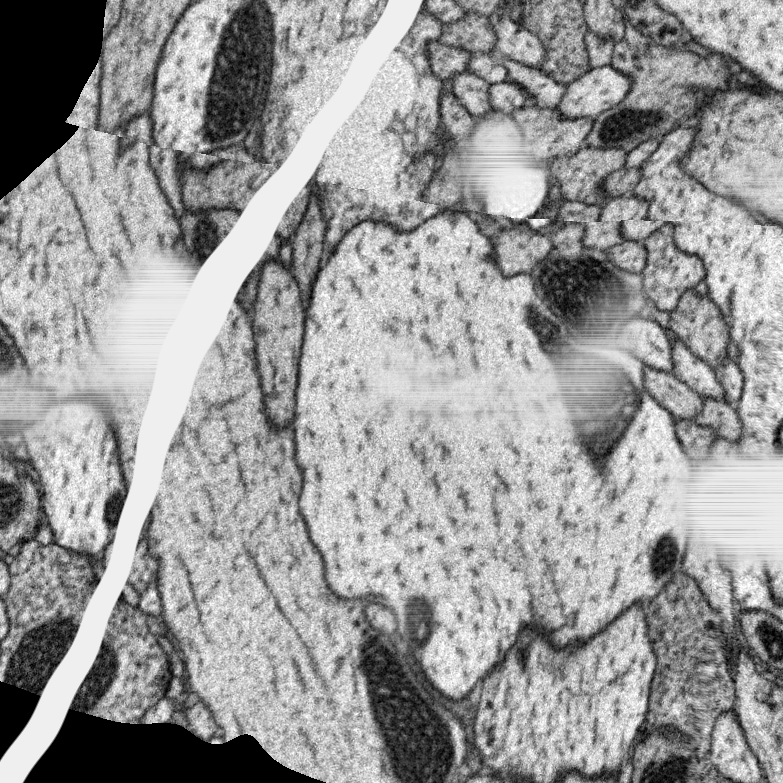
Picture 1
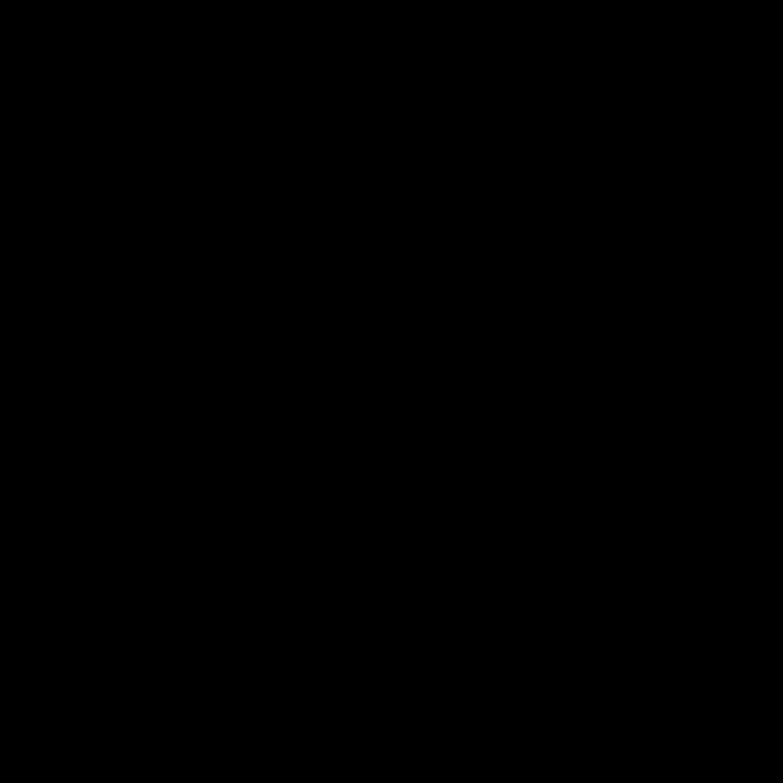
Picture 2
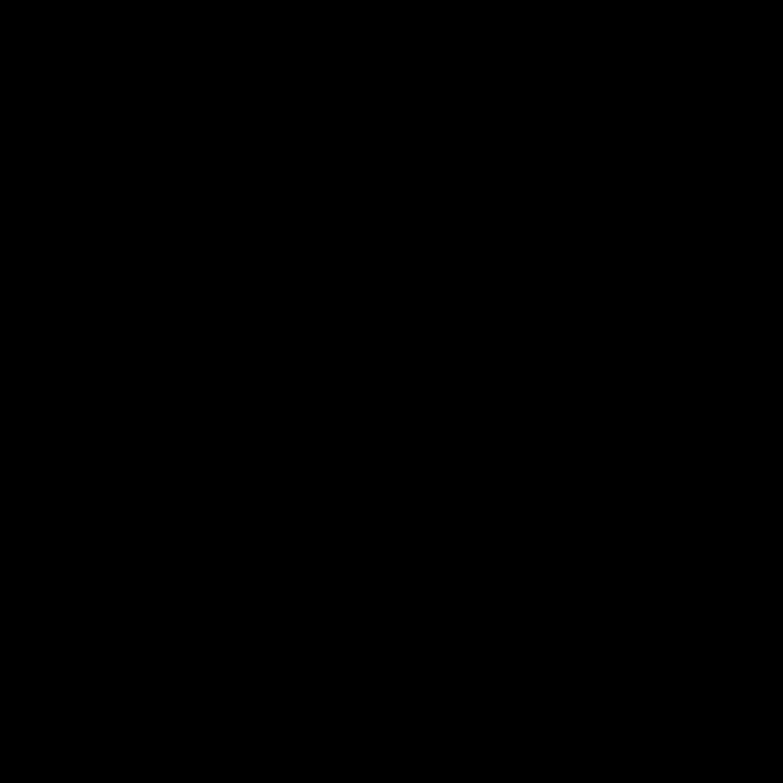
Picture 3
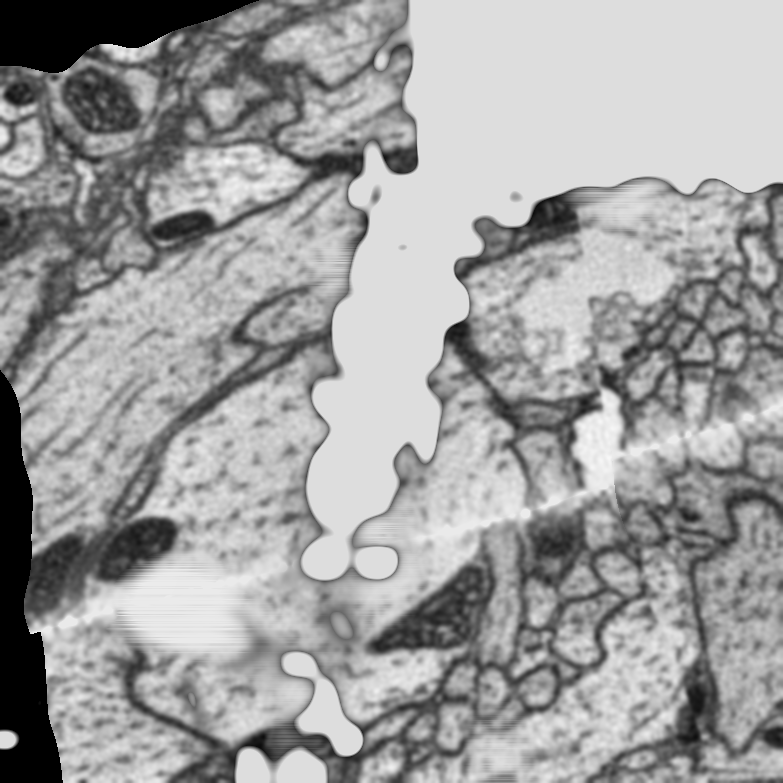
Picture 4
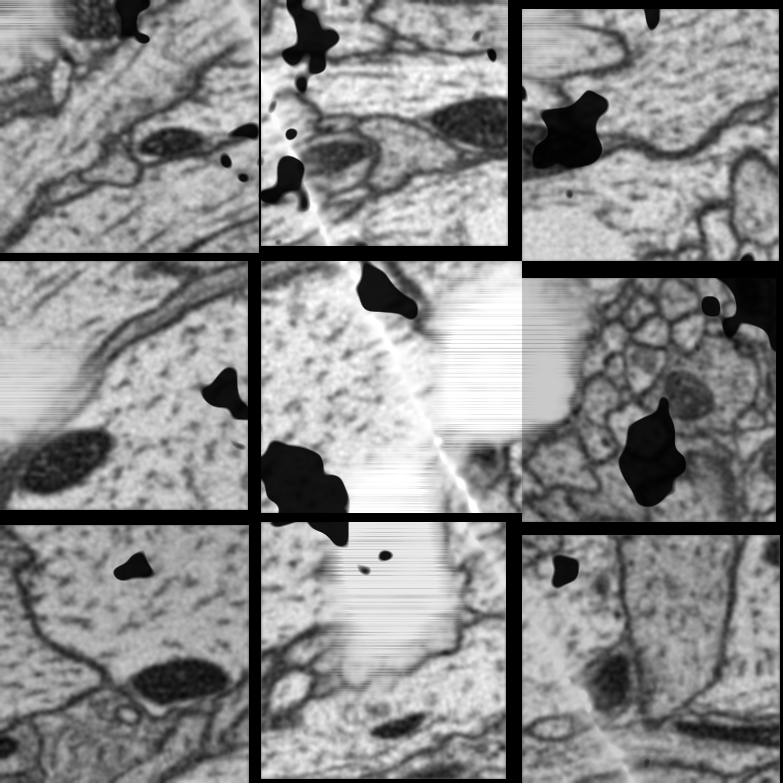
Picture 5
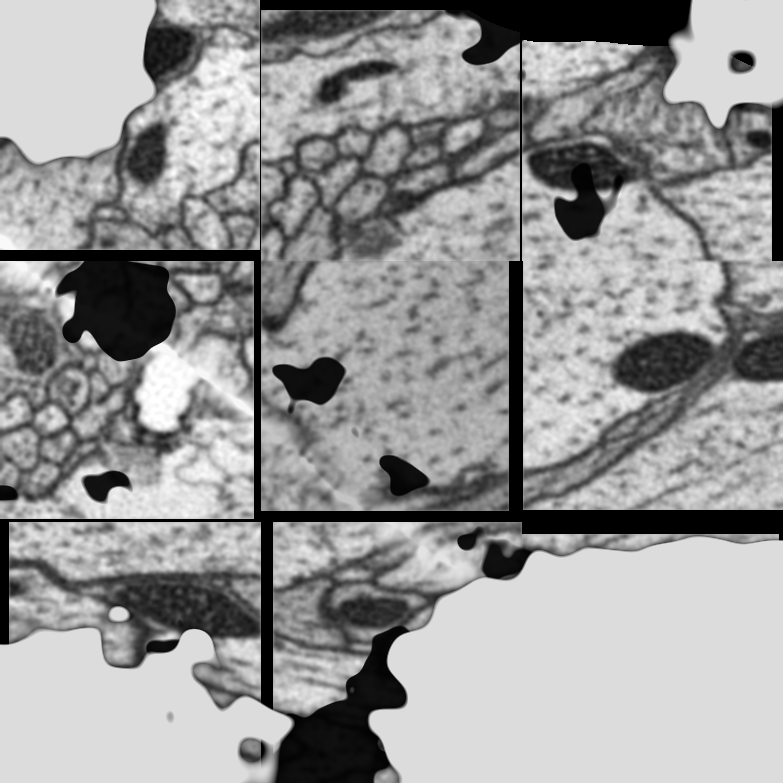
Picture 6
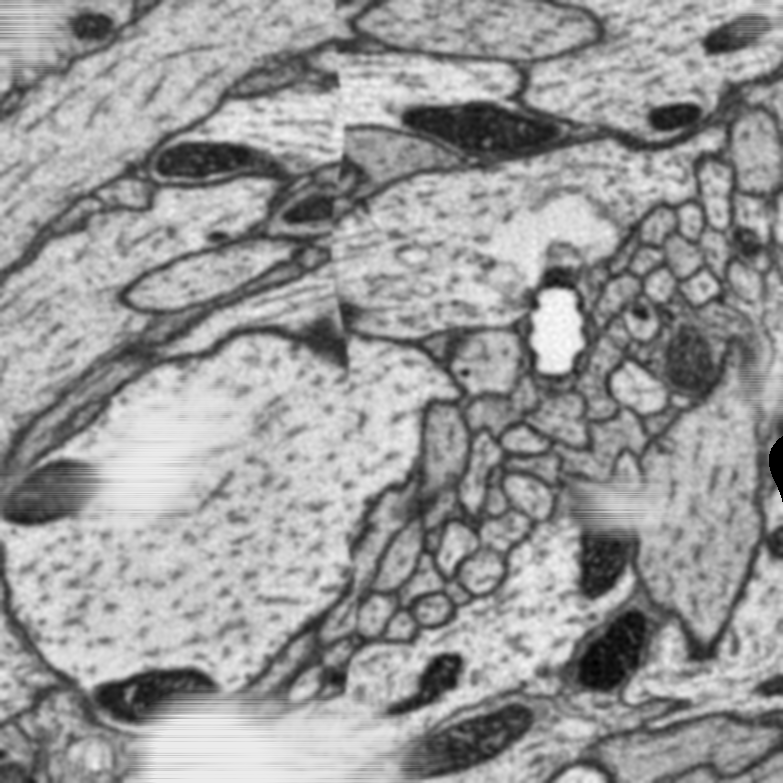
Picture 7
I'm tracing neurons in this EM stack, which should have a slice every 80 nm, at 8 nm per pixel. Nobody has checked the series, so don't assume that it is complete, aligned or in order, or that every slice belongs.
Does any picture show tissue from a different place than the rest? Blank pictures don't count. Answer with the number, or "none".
none

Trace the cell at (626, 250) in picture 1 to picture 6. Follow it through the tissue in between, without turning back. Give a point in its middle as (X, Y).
(241, 225)

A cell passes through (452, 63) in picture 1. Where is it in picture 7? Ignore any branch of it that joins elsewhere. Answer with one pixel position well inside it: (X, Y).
(652, 233)

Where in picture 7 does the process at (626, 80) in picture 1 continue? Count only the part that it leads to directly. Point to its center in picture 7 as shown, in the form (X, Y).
(636, 389)

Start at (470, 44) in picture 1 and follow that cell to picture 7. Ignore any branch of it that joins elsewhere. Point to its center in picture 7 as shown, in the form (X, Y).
(684, 260)

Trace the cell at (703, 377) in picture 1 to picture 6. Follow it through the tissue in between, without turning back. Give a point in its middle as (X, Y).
(301, 194)

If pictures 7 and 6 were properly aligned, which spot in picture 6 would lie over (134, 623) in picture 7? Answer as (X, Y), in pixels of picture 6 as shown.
(606, 242)

